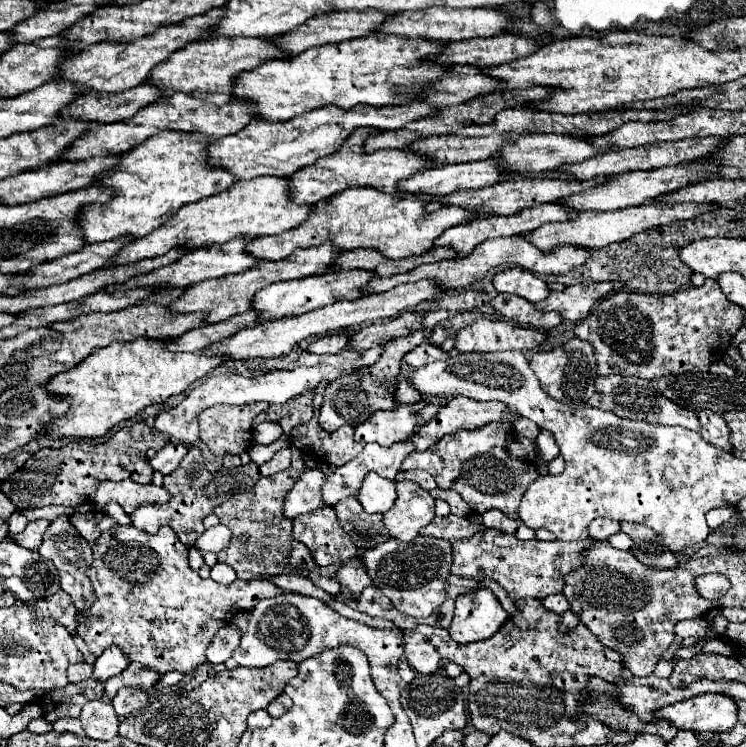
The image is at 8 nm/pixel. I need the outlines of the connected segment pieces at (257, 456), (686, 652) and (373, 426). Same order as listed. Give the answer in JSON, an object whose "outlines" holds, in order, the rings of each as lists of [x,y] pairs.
{"outlines":[[[[282,435],[278,441],[274,441],[274,443],[270,443],[270,445],[252,445],[252,447],[248,449],[248,455],[252,457],[254,463],[266,463],[266,461],[270,461],[270,459],[274,457],[274,453],[276,453],[278,449],[288,447],[288,445],[290,445],[288,437]]],[[[700,639],[696,645],[694,645],[691,648],[681,648],[679,649],[676,654],[674,655],[674,658],[671,660],[672,663],[675,663],[678,659],[690,659],[697,655],[700,652],[700,649],[702,649],[702,645],[706,643],[708,639]]],[[[398,405],[398,409],[394,411],[376,411],[374,415],[370,415],[362,425],[356,427],[354,439],[358,443],[378,443],[382,447],[390,447],[396,441],[406,441],[406,437],[412,433],[416,425],[416,415],[410,413],[410,405]]]]}

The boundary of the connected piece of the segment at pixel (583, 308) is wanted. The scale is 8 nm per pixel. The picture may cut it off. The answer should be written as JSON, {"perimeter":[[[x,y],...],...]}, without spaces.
{"perimeter":[[[604,281],[604,283],[580,283],[570,285],[564,291],[550,291],[549,296],[534,306],[542,312],[558,311],[568,321],[582,321],[588,317],[596,301],[600,301],[610,291],[620,291],[622,283]]]}

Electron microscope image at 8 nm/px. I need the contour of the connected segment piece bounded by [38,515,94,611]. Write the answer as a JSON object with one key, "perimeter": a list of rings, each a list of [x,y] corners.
{"perimeter":[[[60,515],[50,523],[50,527],[44,533],[38,553],[54,563],[54,567],[60,573],[60,585],[72,597],[76,609],[78,611],[88,609],[94,603],[94,591],[92,591],[92,585],[86,577],[86,571],[92,563],[92,547],[90,547],[90,543],[86,543],[86,539],[82,539],[82,535],[78,535],[78,531],[74,531],[74,527],[70,527],[68,515]]]}

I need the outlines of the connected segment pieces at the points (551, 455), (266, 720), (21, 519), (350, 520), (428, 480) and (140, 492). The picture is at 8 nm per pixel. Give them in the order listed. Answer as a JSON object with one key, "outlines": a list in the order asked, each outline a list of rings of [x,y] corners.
{"outlines":[[[[540,431],[538,439],[536,439],[536,445],[538,445],[538,459],[536,459],[538,473],[548,475],[548,463],[560,455],[558,445],[556,445],[554,437],[550,435],[550,431]]],[[[254,711],[254,713],[250,713],[248,715],[248,727],[250,729],[256,729],[256,727],[270,727],[270,723],[272,723],[272,719],[270,719],[270,715],[268,715],[268,711]]],[[[14,511],[14,515],[8,519],[8,533],[10,533],[10,535],[16,535],[16,533],[24,531],[26,523],[28,523],[26,517],[24,517],[20,511]]],[[[356,497],[342,499],[342,503],[334,505],[334,511],[344,531],[352,537],[358,549],[370,549],[388,539],[388,531],[382,523],[382,515],[366,513]]],[[[414,469],[414,471],[400,471],[398,475],[396,475],[396,481],[402,481],[402,479],[410,479],[410,481],[416,481],[422,489],[426,489],[426,491],[431,491],[436,487],[436,481],[434,481],[433,477],[430,477],[426,471],[422,471],[422,469]]],[[[130,479],[120,483],[102,481],[94,497],[94,509],[102,511],[106,503],[116,501],[118,505],[122,505],[122,509],[128,515],[132,515],[140,505],[158,505],[158,503],[166,503],[168,499],[170,499],[170,493],[164,487],[154,487],[152,483],[138,485]]]]}

